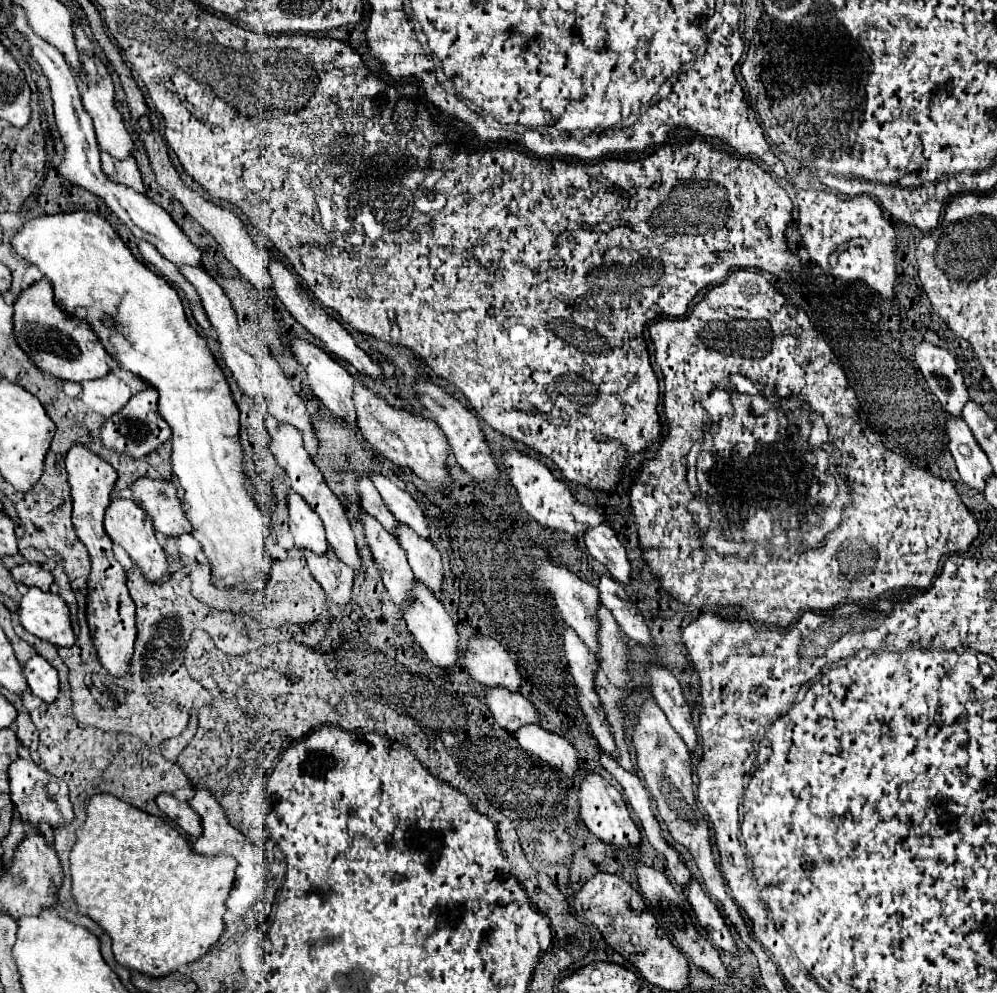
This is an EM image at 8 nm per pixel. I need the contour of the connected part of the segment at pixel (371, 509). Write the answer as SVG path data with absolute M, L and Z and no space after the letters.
M361 479L361 481L357 483L357 491L359 491L359 495L361 495L361 507L363 507L371 517L379 519L381 525L383 525L387 531L391 531L391 535L395 535L393 531L395 531L395 527L397 527L399 521L397 521L395 515L387 509L387 505L383 503L379 491L377 491L375 485L371 483L371 479Z

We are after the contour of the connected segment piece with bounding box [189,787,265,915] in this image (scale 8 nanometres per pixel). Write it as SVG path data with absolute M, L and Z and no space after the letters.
M195 787L195 795L189 799L189 805L201 817L201 825L203 825L203 833L193 843L193 849L201 855L227 853L227 855L233 855L237 859L239 865L237 865L231 895L227 899L227 909L233 911L235 915L247 913L249 907L253 907L257 903L257 899L265 887L265 875L263 875L265 873L265 853L263 853L263 849L255 843L249 843L241 831L231 827L227 815L223 813L223 807L219 805L219 801L213 797L213 793L207 787Z

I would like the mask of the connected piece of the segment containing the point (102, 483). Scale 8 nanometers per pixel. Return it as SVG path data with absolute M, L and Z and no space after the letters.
M75 443L69 449L65 463L69 473L71 493L73 493L73 527L79 539L85 543L91 557L91 577L89 577L89 595L87 595L89 631L103 667L111 675L119 677L127 673L137 629L135 629L135 603L125 585L125 569L113 557L113 551L111 551L113 543L103 529L103 513L111 503L111 491L117 481L117 471L111 467L111 463L95 455L83 443Z

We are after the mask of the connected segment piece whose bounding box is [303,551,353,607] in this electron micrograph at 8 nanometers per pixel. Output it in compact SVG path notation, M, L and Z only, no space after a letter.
M327 551L323 557L315 553L305 553L307 565L311 575L317 579L317 583L323 587L329 601L343 607L351 601L351 589L353 589L353 573L335 557L335 553Z

